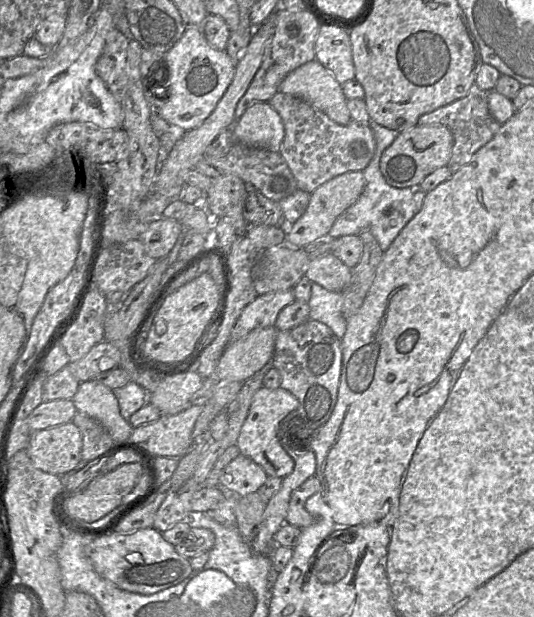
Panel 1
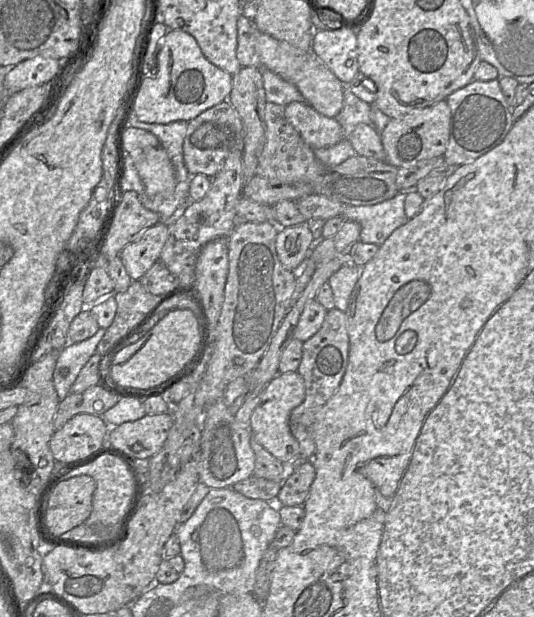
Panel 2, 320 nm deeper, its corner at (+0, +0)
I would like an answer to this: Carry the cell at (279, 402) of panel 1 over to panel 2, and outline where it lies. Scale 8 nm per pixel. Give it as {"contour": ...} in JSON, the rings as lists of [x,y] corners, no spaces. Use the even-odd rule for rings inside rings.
{"contour":[[[288,372],[283,374],[277,374],[269,383],[264,387],[261,393],[260,401],[255,407],[249,420],[249,429],[252,436],[264,449],[271,453],[274,457],[280,460],[282,463],[294,462],[294,461],[306,461],[300,460],[300,447],[296,438],[292,435],[289,418],[292,410],[299,406],[305,398],[305,385],[302,376],[296,372]]]}

